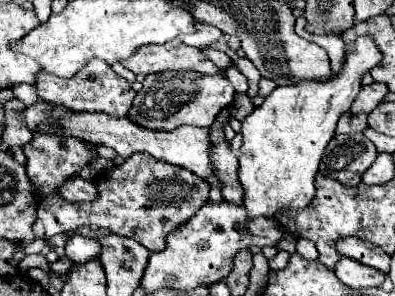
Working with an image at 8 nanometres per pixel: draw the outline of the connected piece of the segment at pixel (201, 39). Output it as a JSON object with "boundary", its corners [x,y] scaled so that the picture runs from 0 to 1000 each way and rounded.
{"boundary":[[[501,78],[501,84],[491,84],[496,91],[496,105],[491,111],[481,111],[481,118],[471,118],[471,125],[456,125],[456,139],[466,145],[466,152],[491,152],[491,159],[532,159],[532,145],[542,145],[542,139],[552,139],[552,125],[562,118],[552,98],[542,98],[542,91],[532,91],[532,84],[511,84],[511,78]]]}

